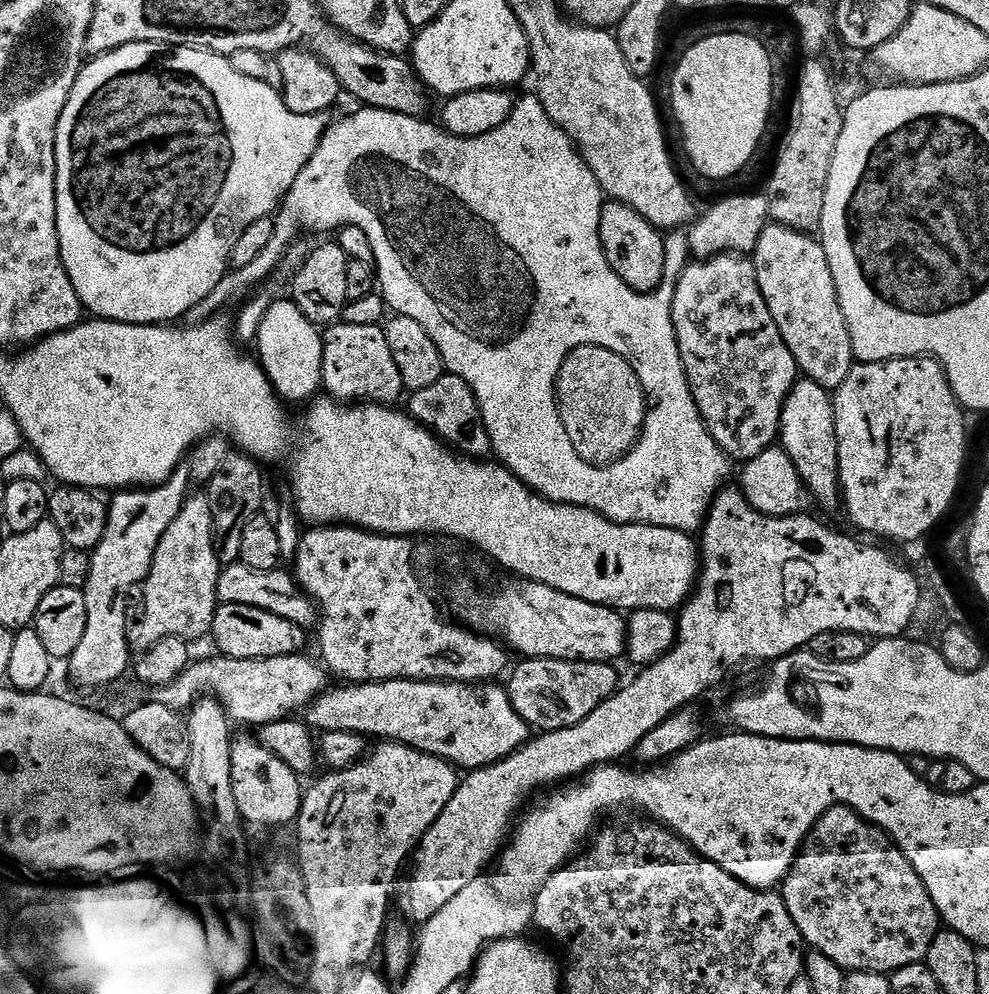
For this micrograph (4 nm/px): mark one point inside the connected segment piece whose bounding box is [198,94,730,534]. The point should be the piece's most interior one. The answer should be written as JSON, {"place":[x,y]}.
{"place":[492,243]}

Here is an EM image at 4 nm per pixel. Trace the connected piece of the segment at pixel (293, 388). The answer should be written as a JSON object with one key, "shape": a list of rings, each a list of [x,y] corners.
{"shape":[[[288,302],[284,312],[288,316],[270,314],[262,322],[259,343],[264,343],[262,363],[278,396],[285,401],[304,400],[308,402],[321,391],[324,371],[322,370],[322,354],[324,338],[321,329],[312,323],[295,302]]]}

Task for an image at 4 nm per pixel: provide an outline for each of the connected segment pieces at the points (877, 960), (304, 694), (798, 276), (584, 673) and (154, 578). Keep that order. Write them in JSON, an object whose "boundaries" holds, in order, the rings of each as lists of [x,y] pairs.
{"boundaries":[[[[847,806],[831,808],[831,810],[813,826],[812,833],[809,834],[808,839],[804,841],[803,848],[801,848],[799,854],[796,855],[796,861],[792,863],[792,869],[788,871],[788,877],[784,879],[782,895],[786,906],[790,910],[790,916],[794,918],[794,922],[800,926],[800,931],[803,932],[805,941],[807,941],[813,949],[823,953],[824,956],[834,958],[834,962],[838,962],[841,968],[845,970],[863,970],[866,972],[891,974],[898,968],[905,968],[911,964],[921,963],[921,961],[927,957],[930,946],[936,937],[936,933],[941,931],[942,928],[940,912],[937,910],[935,902],[932,901],[930,890],[926,890],[926,886],[922,882],[918,870],[914,870],[914,866],[908,861],[902,849],[896,845],[896,841],[893,840],[888,833],[873,826],[869,821],[865,820],[860,813],[855,812],[853,808]]],[[[216,654],[213,660],[197,659],[163,689],[162,696],[167,703],[181,710],[191,709],[198,700],[216,697],[233,721],[263,726],[285,719],[295,713],[292,712],[295,708],[307,709],[312,699],[329,687],[329,673],[325,665],[320,662],[315,664],[304,655],[236,658]]],[[[772,222],[762,230],[758,238],[754,263],[762,298],[766,298],[766,306],[770,306],[770,314],[774,318],[774,323],[778,325],[778,334],[782,334],[782,342],[786,342],[790,354],[794,354],[797,369],[807,379],[818,382],[818,386],[823,388],[834,390],[842,386],[842,382],[846,382],[846,374],[850,374],[854,357],[850,330],[846,326],[846,318],[838,302],[834,274],[830,274],[830,262],[826,258],[823,244],[815,235]]],[[[534,656],[521,659],[521,664],[516,669],[511,669],[506,680],[508,696],[512,699],[512,705],[518,714],[536,730],[553,732],[574,726],[586,718],[586,714],[593,712],[598,705],[606,702],[621,687],[622,679],[616,673],[616,664],[603,660],[555,660],[549,656]]],[[[189,495],[170,530],[162,534],[154,554],[152,569],[142,585],[144,617],[140,624],[133,623],[128,630],[128,647],[133,653],[143,654],[150,646],[171,636],[208,636],[216,617],[218,601],[216,587],[222,571],[216,519],[207,495]]]]}

